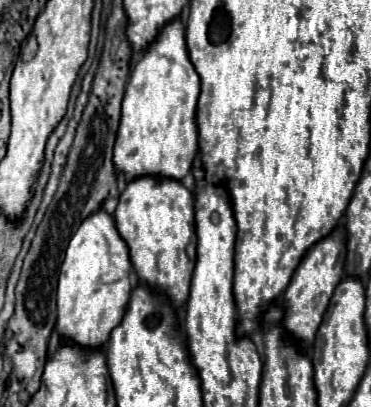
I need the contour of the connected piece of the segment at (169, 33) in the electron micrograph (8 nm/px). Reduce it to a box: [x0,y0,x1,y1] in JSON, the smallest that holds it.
[113,19,199,183]

